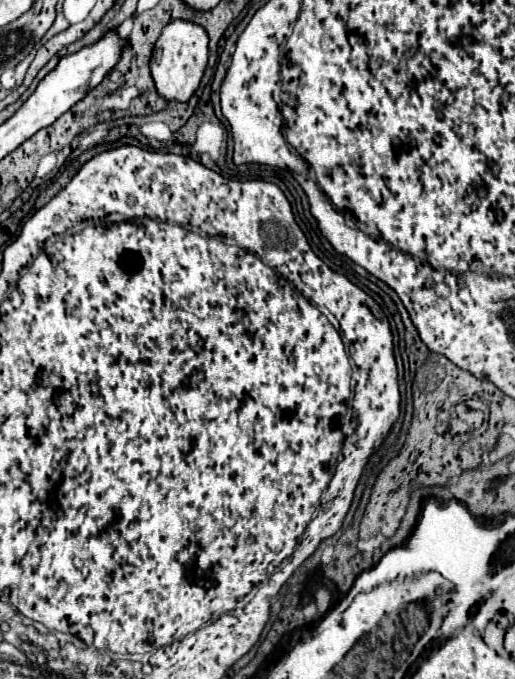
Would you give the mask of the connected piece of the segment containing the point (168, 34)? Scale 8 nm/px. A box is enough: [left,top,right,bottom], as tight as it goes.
[151,20,209,102]

